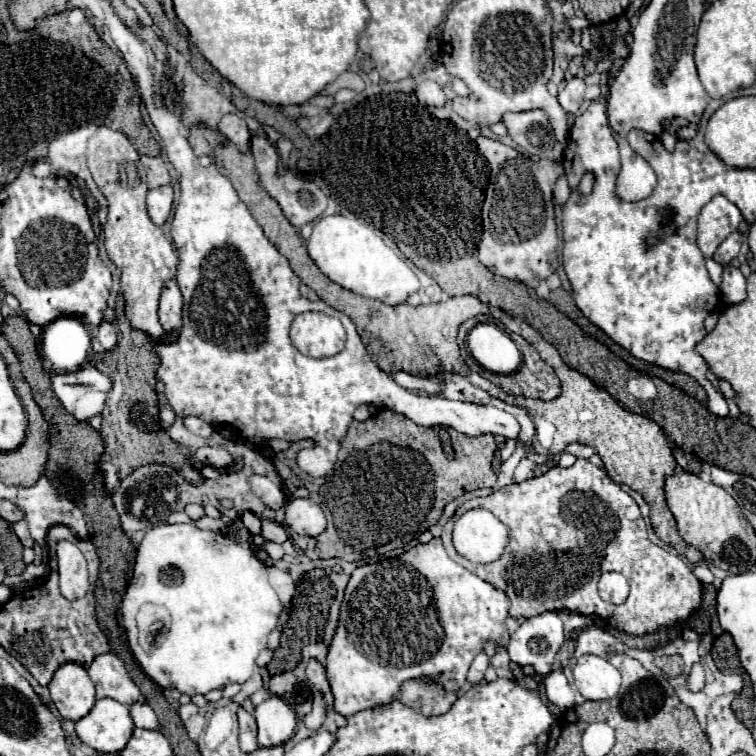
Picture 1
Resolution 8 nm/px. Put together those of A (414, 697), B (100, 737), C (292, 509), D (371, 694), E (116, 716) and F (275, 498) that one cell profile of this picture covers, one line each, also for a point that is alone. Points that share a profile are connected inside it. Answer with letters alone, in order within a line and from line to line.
A
B E
C
D
F

